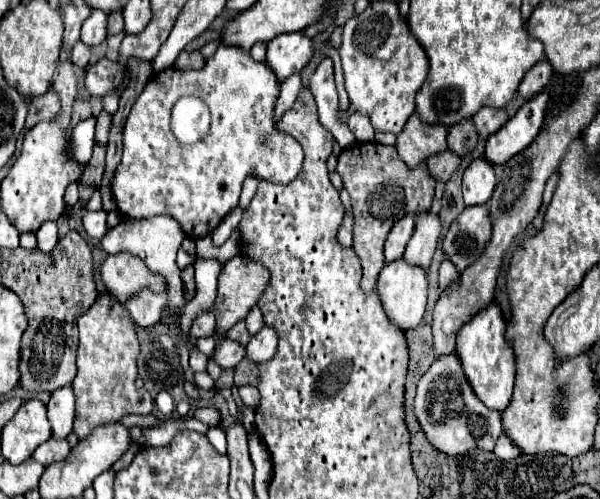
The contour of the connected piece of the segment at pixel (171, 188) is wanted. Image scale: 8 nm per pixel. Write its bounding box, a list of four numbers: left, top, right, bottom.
[112,43,304,239]

